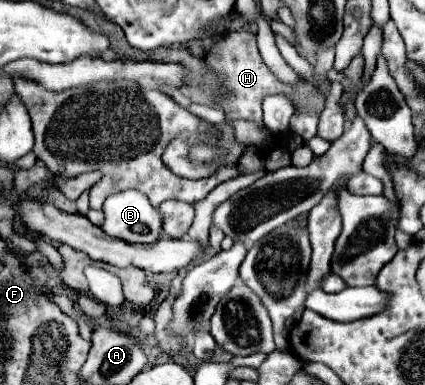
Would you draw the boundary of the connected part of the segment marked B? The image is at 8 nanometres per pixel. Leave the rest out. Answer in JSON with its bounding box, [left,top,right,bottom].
[101,190,163,244]

